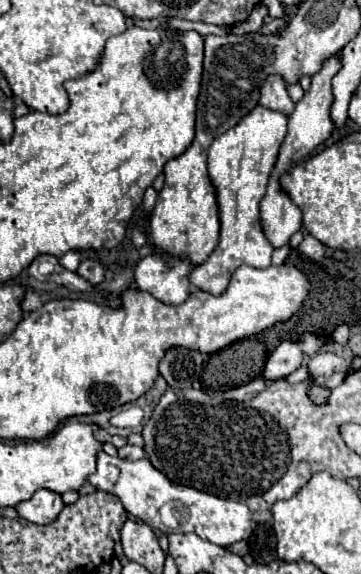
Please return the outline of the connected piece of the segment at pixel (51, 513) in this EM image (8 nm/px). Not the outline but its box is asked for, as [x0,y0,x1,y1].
[16,490,64,524]

